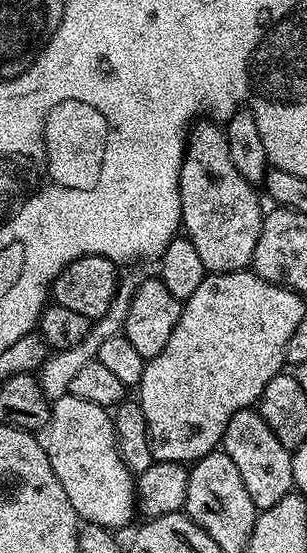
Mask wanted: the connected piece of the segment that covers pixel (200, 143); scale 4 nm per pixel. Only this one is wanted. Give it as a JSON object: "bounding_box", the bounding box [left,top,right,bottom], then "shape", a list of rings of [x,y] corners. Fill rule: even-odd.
{"bounding_box":[180,119,265,273],"shape":[[[200,119],[189,132],[180,168],[180,220],[208,273],[238,273],[251,266],[265,210],[260,209],[257,186],[234,167],[224,129],[215,124],[219,125],[212,119]]]}

